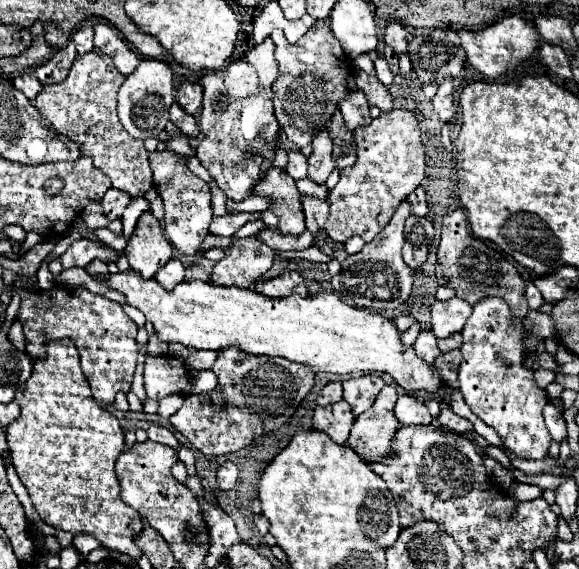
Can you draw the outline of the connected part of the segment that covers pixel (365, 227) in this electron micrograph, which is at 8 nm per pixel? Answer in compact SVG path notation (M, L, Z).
M402 108L380 114L368 126L354 130L358 160L354 166L340 172L340 182L328 194L330 216L324 230L334 242L346 244L352 236L372 242L390 222L398 204L420 186L426 170L426 148L422 148L420 138L420 122L410 110Z

